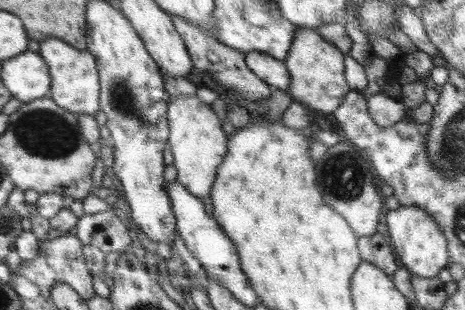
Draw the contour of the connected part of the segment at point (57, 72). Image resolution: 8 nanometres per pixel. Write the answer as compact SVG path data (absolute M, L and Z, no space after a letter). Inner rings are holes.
M50 37L40 45L39 55L47 61L48 67L51 69L52 85L47 95L62 108L76 115L79 113L95 115L100 110L100 81L93 55L87 50L79 51L71 44L65 43L65 40L56 37Z

